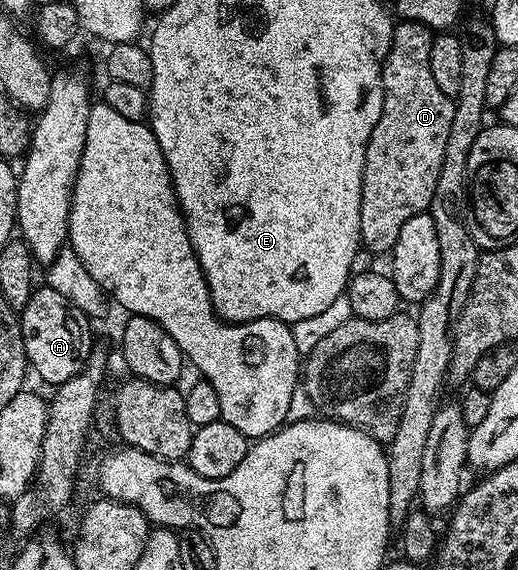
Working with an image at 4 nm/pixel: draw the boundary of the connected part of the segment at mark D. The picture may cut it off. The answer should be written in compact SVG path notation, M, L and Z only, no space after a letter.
M401 21L393 28L391 45L381 70L383 89L383 113L371 129L371 137L365 146L365 168L361 186L361 246L367 252L392 252L399 241L399 229L411 221L411 217L428 212L431 197L435 193L435 181L439 181L439 169L443 165L443 149L447 149L447 137L451 134L451 117L455 117L454 100L431 77L431 45L435 35L430 28L416 21Z

